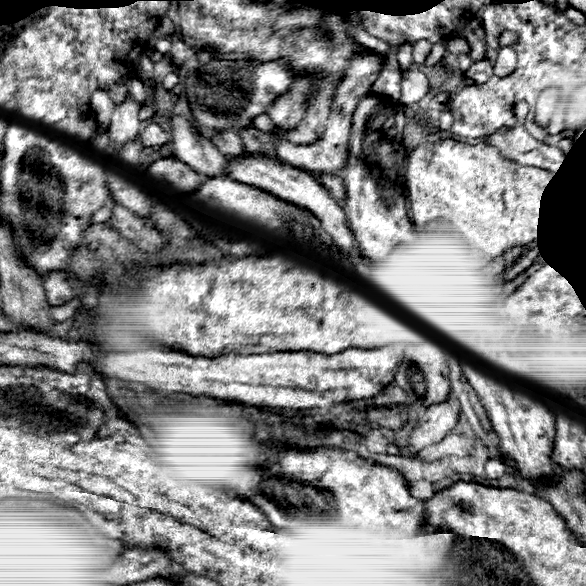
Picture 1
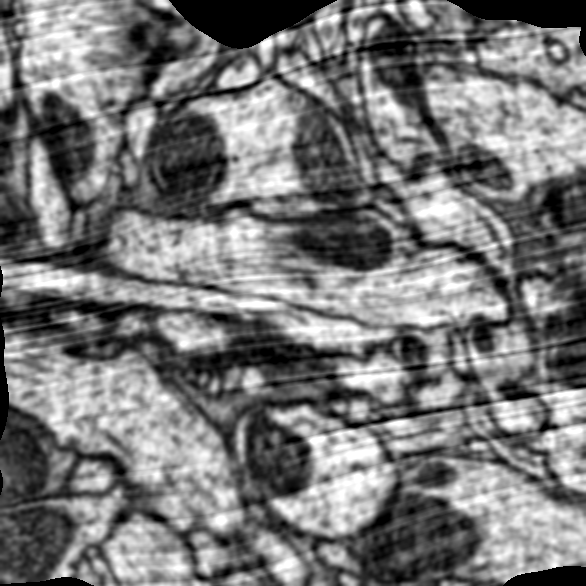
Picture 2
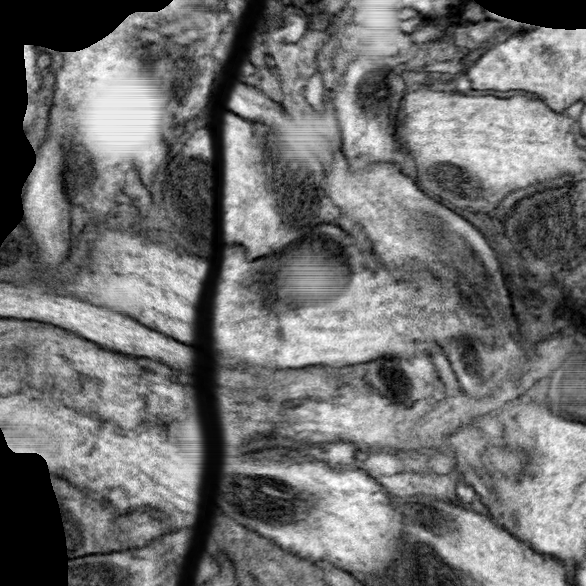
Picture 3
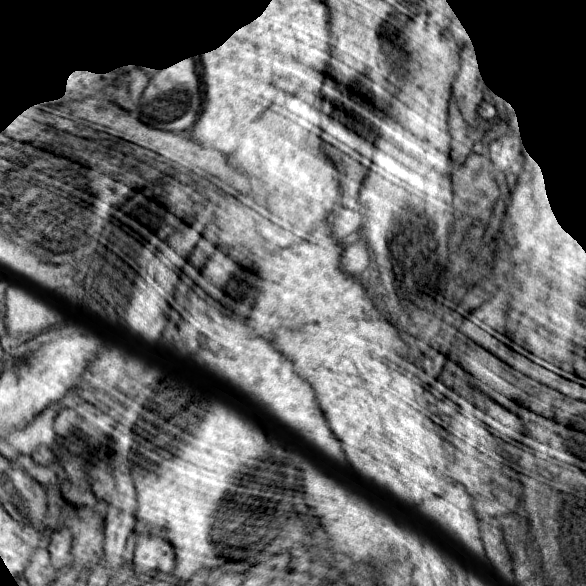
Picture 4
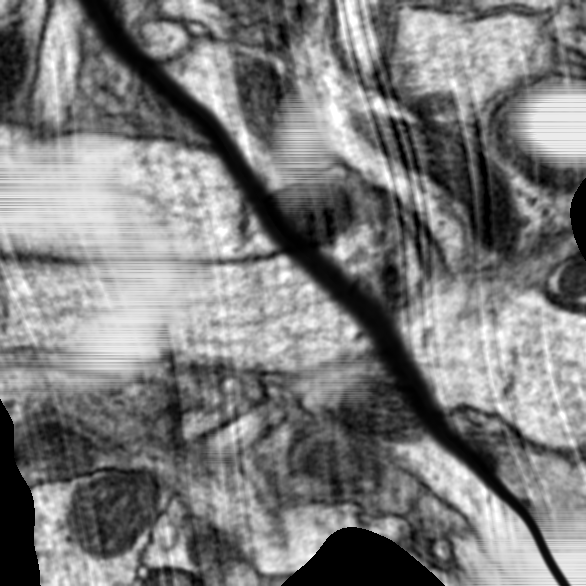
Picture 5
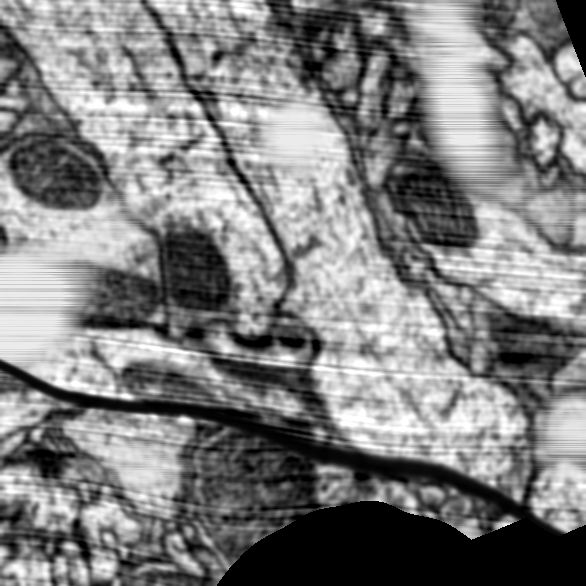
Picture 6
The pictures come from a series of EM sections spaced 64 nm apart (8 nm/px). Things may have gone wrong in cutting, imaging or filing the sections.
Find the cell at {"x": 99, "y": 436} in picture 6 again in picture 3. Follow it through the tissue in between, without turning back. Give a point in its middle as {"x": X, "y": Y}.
{"x": 480, "y": 148}

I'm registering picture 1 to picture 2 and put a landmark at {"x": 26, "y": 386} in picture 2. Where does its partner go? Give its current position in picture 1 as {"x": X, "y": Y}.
{"x": 23, "y": 474}

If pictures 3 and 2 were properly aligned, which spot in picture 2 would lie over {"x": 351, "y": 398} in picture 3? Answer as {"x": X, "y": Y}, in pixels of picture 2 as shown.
{"x": 373, "y": 356}

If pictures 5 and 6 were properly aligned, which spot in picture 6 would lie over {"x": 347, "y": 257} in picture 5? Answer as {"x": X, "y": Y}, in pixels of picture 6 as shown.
{"x": 256, "y": 302}

